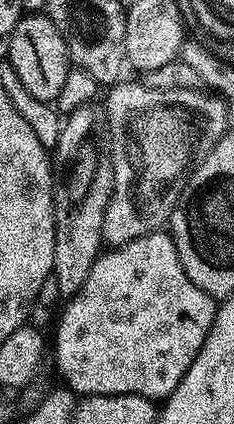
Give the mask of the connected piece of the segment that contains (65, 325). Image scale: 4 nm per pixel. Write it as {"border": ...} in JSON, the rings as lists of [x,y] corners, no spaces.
{"border":[[[169,231],[150,232],[146,236],[130,240],[126,244],[111,247],[99,255],[98,261],[92,266],[92,274],[88,274],[87,280],[84,281],[84,286],[80,286],[76,295],[69,297],[65,301],[64,307],[57,313],[56,323],[52,328],[52,333],[54,332],[52,356],[54,352],[54,364],[58,367],[59,374],[62,375],[61,383],[79,397],[136,394],[155,402],[161,401],[170,396],[172,390],[176,390],[180,378],[184,378],[184,374],[188,374],[188,366],[192,366],[196,354],[200,354],[200,346],[204,346],[204,338],[208,338],[208,330],[212,330],[215,311],[214,297],[204,290],[200,290],[200,286],[196,286],[196,282],[192,282],[192,278],[188,278],[188,274],[180,262],[180,254],[174,245],[174,237],[170,235]]]}

